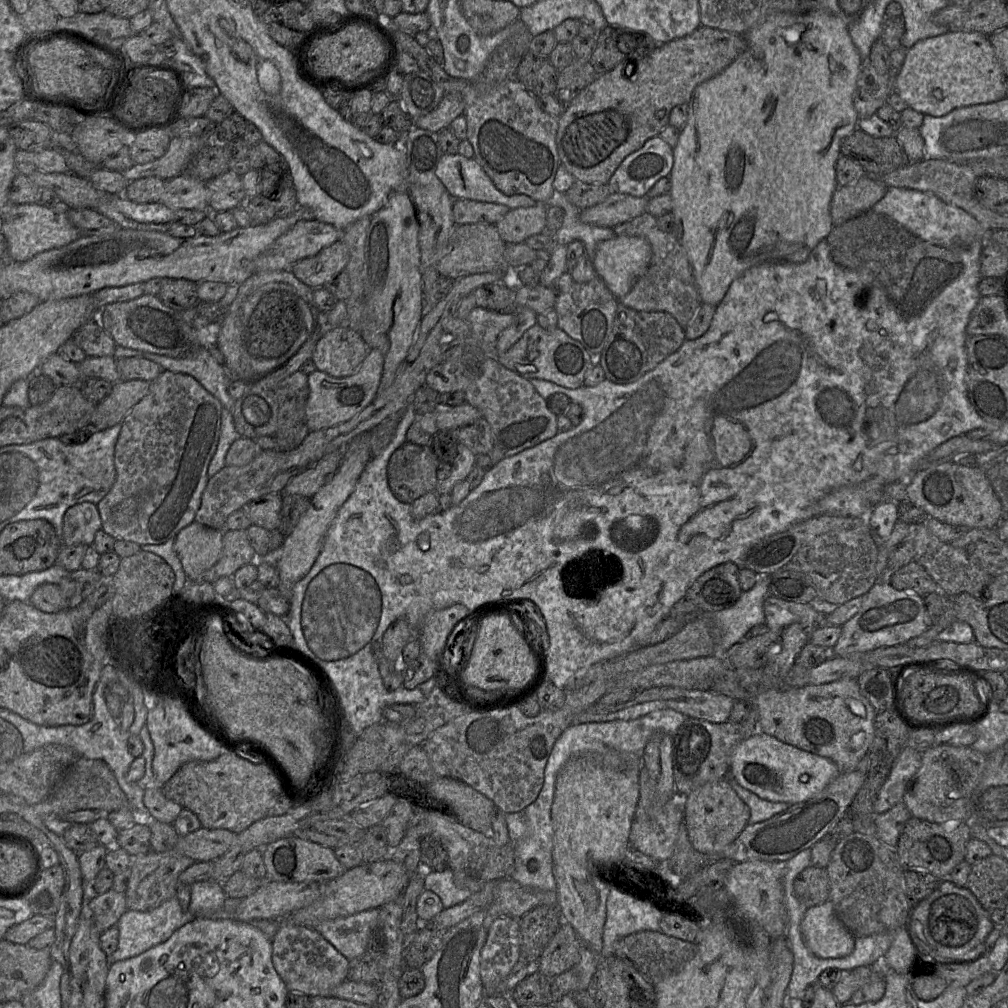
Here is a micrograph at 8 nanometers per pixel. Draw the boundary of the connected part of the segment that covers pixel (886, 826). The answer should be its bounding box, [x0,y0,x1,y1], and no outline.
[875,803,911,848]

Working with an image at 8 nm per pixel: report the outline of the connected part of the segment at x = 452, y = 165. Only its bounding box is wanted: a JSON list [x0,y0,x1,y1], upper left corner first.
[435,153,537,209]

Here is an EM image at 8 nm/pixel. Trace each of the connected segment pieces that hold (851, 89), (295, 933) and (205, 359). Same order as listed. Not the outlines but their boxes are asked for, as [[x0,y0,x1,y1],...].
[[668,11,864,307],[272,922,349,997],[115,344,235,414]]

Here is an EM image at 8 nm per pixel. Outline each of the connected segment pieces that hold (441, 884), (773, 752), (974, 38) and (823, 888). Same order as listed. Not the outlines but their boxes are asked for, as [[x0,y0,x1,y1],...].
[[424,867,472,909],[728,731,840,805],[893,29,1006,116],[794,866,830,908]]

